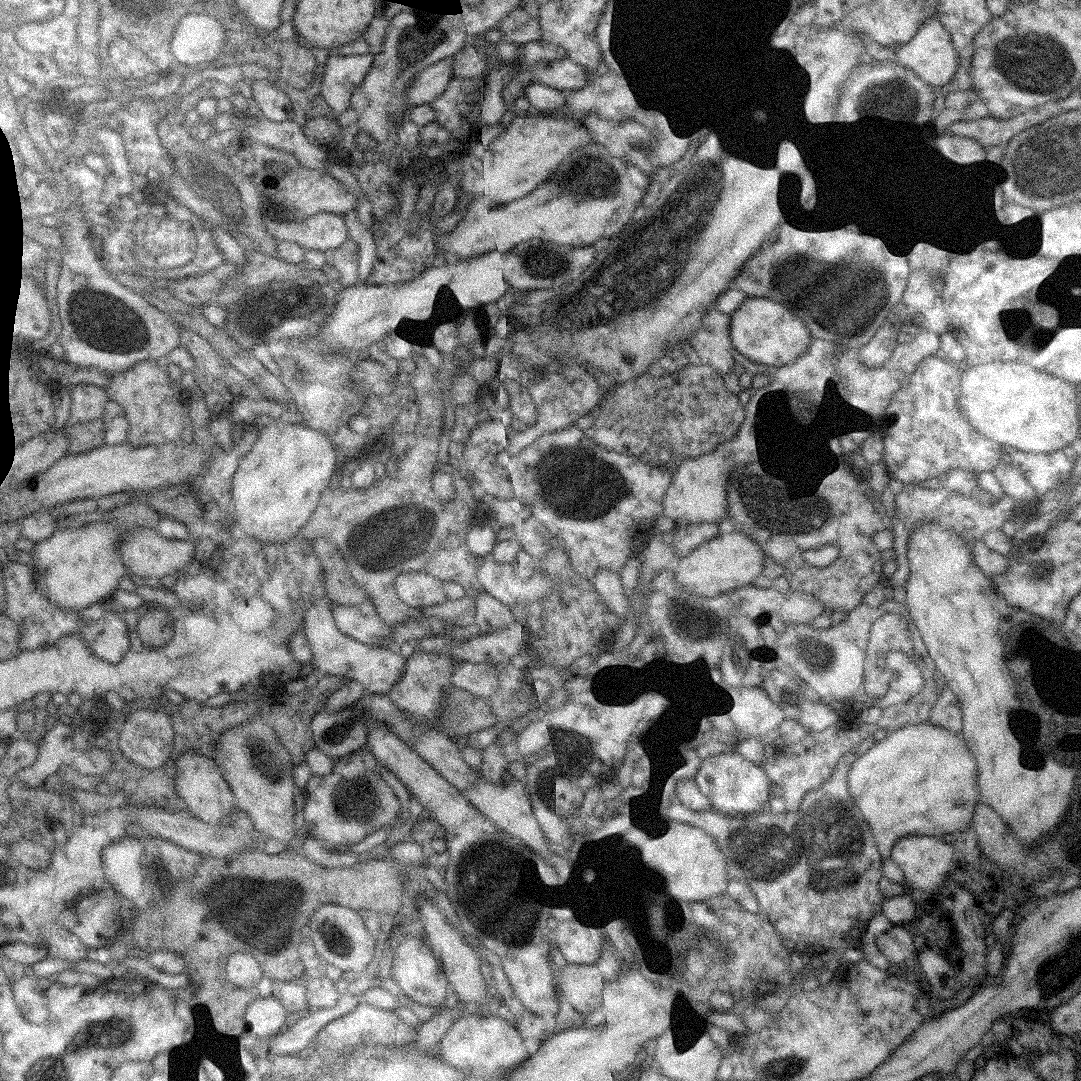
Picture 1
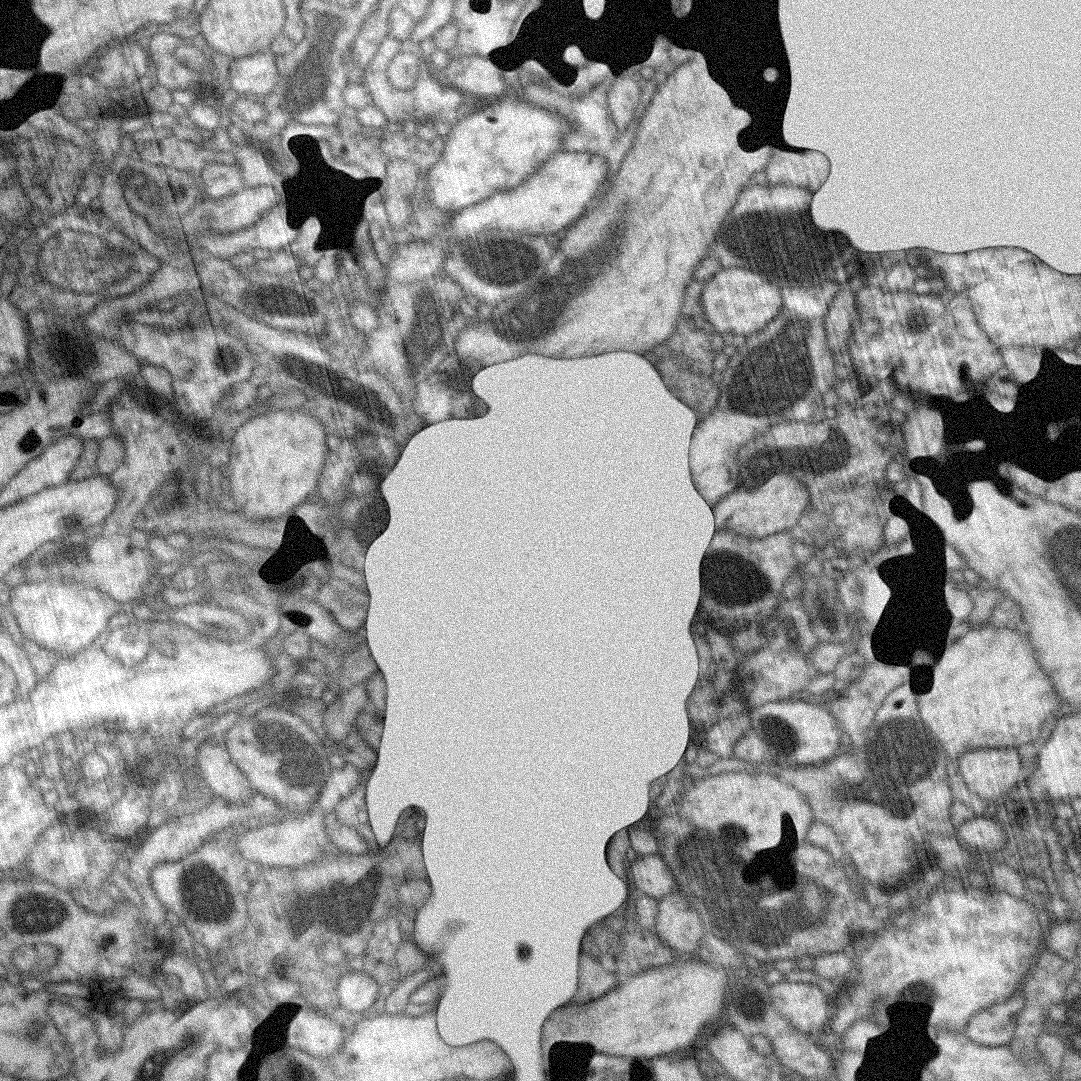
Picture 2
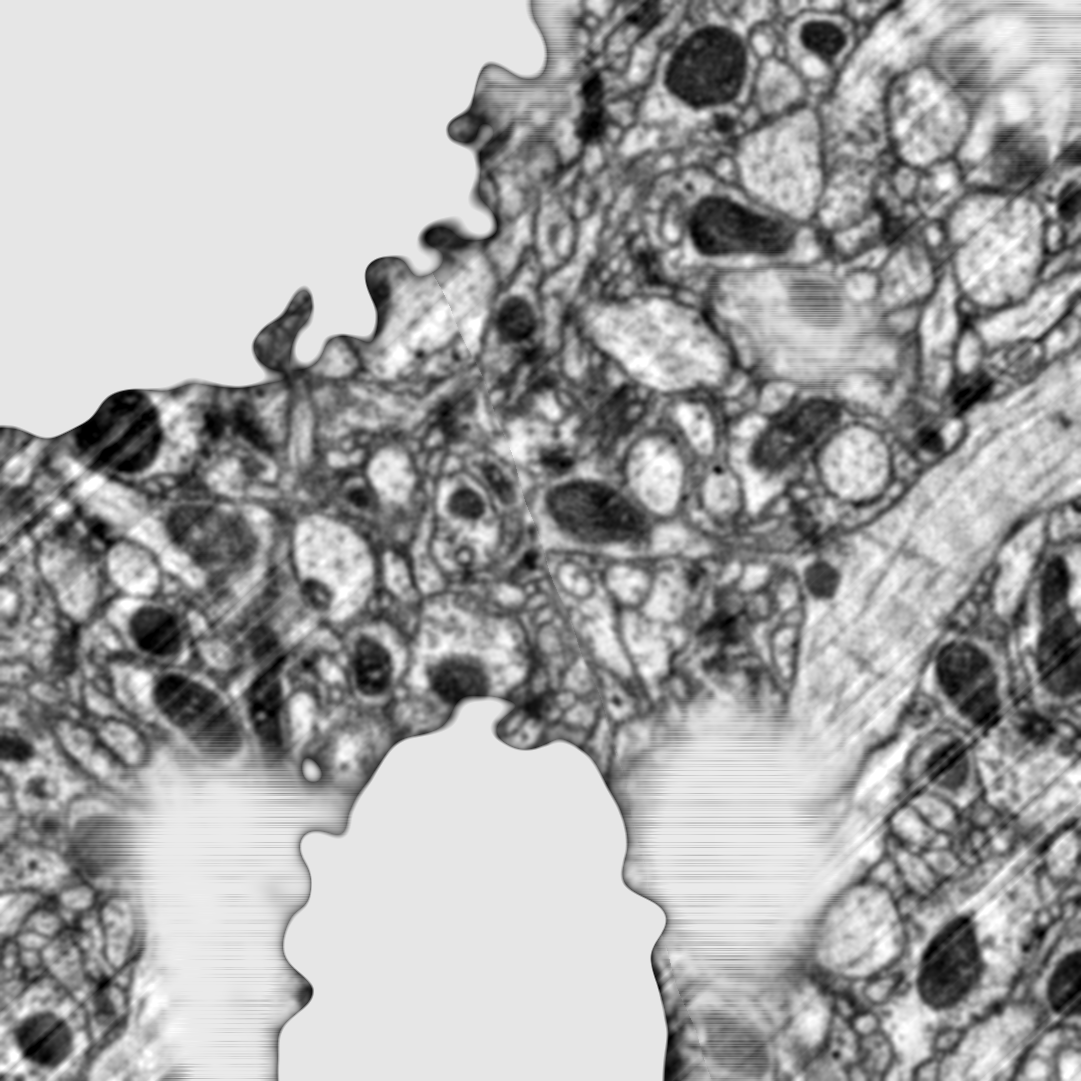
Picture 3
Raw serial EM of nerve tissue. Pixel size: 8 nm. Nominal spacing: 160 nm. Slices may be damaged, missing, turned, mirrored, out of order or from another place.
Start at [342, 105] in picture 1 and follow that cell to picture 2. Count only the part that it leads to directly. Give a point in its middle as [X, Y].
[259, 74]

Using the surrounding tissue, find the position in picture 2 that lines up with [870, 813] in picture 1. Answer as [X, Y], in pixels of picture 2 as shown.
[936, 739]

